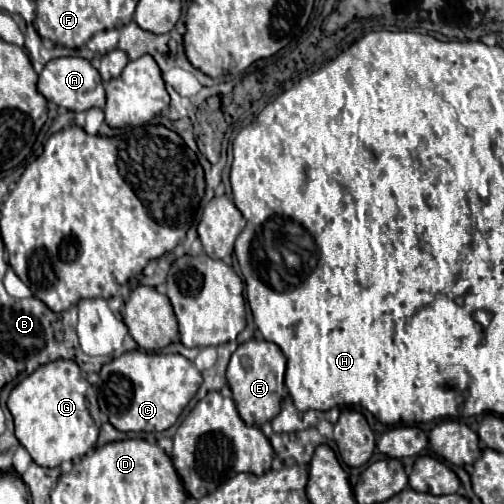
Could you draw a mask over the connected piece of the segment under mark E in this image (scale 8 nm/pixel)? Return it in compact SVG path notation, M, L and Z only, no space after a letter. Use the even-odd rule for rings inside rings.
M245 341L231 355L227 367L227 383L233 391L237 411L247 425L261 427L281 411L281 401L288 394L284 383L286 366L287 359L283 357L281 349L269 341Z

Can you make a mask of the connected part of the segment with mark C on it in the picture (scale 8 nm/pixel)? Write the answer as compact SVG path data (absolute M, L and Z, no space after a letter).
M127 351L105 363L99 371L99 409L119 431L165 431L177 423L181 411L201 387L203 377L183 355Z

